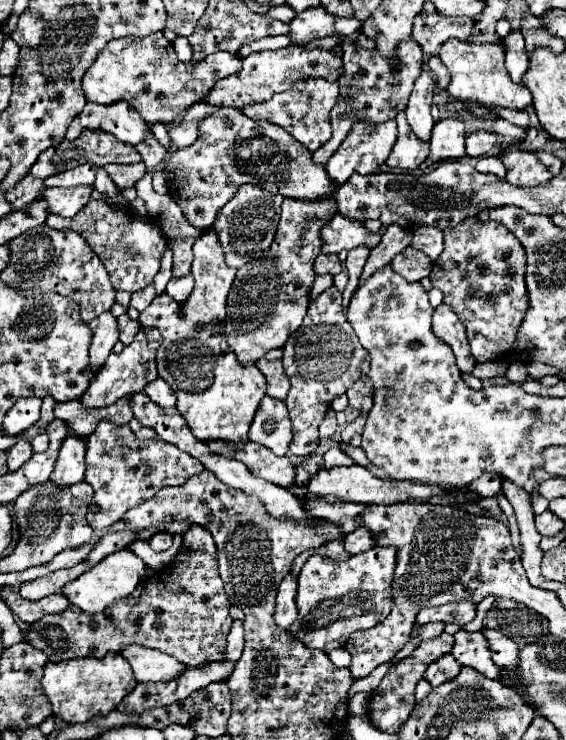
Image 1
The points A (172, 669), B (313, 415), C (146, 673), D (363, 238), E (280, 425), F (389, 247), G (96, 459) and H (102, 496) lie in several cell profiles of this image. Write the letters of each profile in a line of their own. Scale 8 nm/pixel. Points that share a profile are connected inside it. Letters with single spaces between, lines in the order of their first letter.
A C
B
D
E
F
G H

